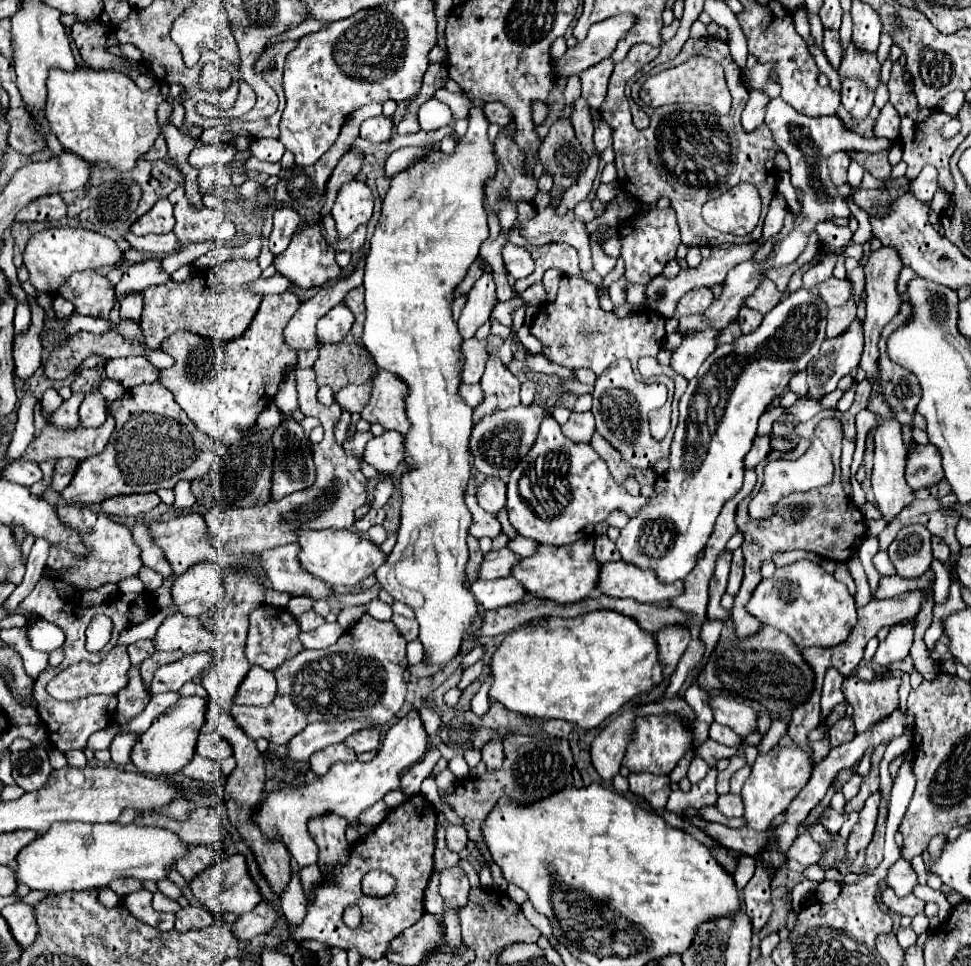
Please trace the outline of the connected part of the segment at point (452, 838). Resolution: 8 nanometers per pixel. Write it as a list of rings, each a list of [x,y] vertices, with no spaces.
[[[446,825],[446,841],[448,841],[450,851],[460,853],[460,851],[466,847],[468,835],[466,835],[464,827],[458,827],[458,825]]]

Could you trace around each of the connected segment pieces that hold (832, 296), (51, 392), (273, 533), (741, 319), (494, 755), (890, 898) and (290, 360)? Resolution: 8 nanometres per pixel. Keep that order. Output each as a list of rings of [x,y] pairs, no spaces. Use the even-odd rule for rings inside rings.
[[[836,277],[818,283],[812,289],[814,295],[820,295],[820,299],[824,299],[824,303],[828,303],[828,307],[836,307],[842,305],[848,297],[850,297],[850,283],[846,281],[838,281]]]
[[[48,389],[48,391],[44,393],[44,397],[42,397],[42,405],[44,405],[44,411],[46,411],[46,413],[52,413],[52,411],[56,411],[60,401],[62,401],[62,399],[60,399],[58,391],[56,391],[56,389]]]
[[[312,369],[296,371],[296,388],[300,411],[304,415],[318,417],[324,427],[324,439],[318,445],[312,445],[312,455],[316,463],[316,481],[304,491],[296,491],[278,501],[268,501],[264,507],[210,509],[204,515],[208,531],[216,545],[224,545],[232,553],[262,553],[268,547],[280,547],[296,543],[296,531],[302,529],[352,529],[354,511],[366,503],[366,483],[358,459],[346,455],[344,449],[336,443],[334,431],[338,427],[342,409],[338,403],[324,407],[316,393],[318,385]]]
[[[742,307],[740,315],[738,315],[738,323],[742,327],[742,333],[746,335],[746,333],[752,333],[754,329],[758,329],[762,319],[764,319],[764,315],[760,311],[752,311],[750,307]]]
[[[490,741],[482,749],[482,761],[486,763],[486,771],[498,771],[502,767],[502,741]]]
[[[890,887],[882,889],[880,899],[882,899],[882,903],[884,903],[890,911],[894,911],[894,913],[898,913],[898,915],[908,915],[908,917],[916,917],[918,913],[924,911],[924,905],[926,905],[922,899],[918,899],[918,897],[914,897],[914,895],[898,897]]]
[[[286,291],[282,295],[268,295],[262,299],[252,323],[248,325],[248,331],[228,343],[216,343],[212,339],[204,339],[204,335],[192,335],[190,331],[176,331],[176,335],[170,335],[160,345],[160,351],[174,357],[174,365],[168,369],[160,369],[158,381],[174,393],[176,403],[194,421],[198,431],[224,445],[232,445],[242,437],[242,431],[250,429],[256,423],[258,413],[274,401],[282,373],[286,371],[286,367],[296,365],[296,351],[292,351],[284,343],[282,331],[294,311],[298,311],[298,307],[300,299],[294,293]]]

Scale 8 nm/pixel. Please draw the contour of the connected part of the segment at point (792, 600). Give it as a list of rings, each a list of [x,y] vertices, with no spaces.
[[[796,561],[792,565],[776,569],[772,579],[762,579],[756,591],[752,593],[752,599],[748,601],[746,609],[762,623],[788,633],[800,649],[814,645],[836,647],[836,643],[844,643],[844,639],[848,639],[852,627],[856,625],[856,605],[854,605],[854,597],[848,593],[848,587],[836,581],[834,575],[826,573],[818,563],[812,561]]]

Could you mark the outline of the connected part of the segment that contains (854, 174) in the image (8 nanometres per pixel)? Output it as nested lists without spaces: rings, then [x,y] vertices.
[[[852,159],[852,161],[850,161],[850,167],[848,167],[848,183],[850,183],[852,187],[858,187],[860,181],[862,181],[862,175],[864,175],[864,169]]]

